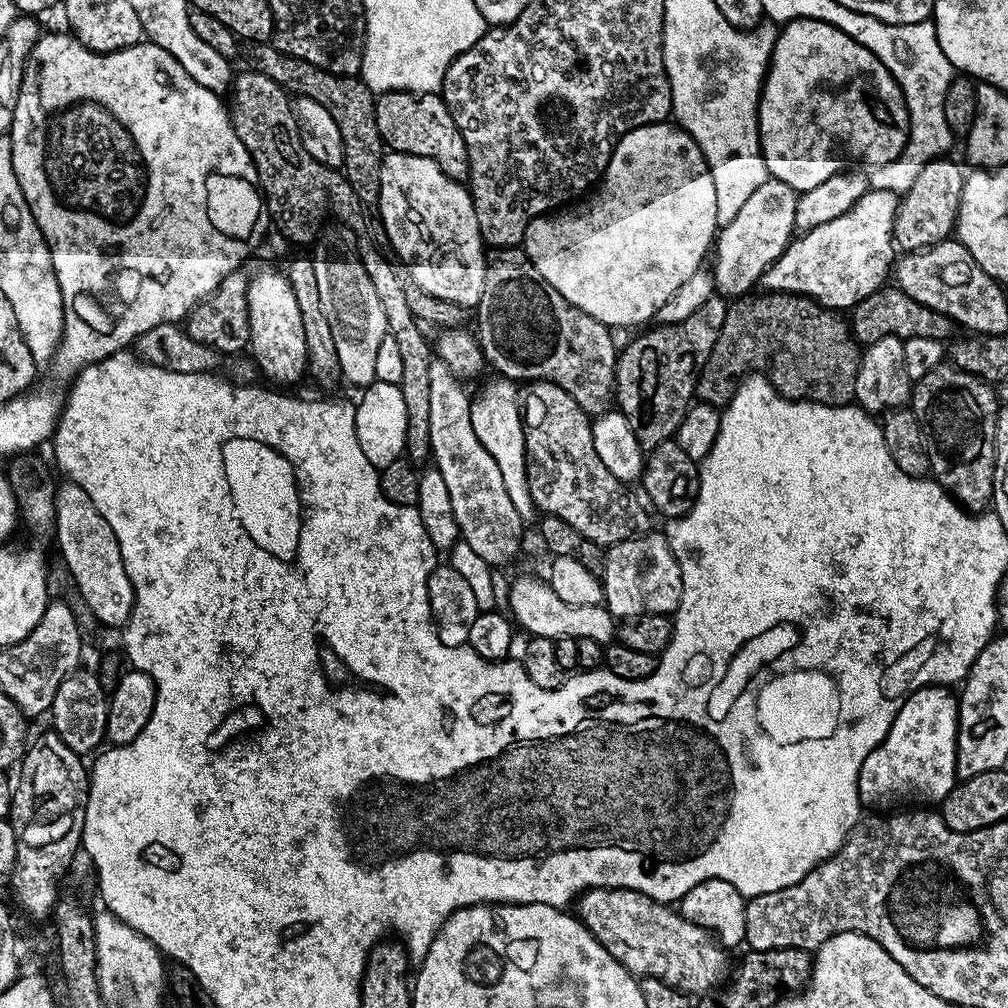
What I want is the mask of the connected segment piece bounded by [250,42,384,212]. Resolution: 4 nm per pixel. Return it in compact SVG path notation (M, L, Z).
M266 42L255 43L251 48L253 71L266 74L281 89L296 98L311 98L330 111L330 116L338 124L343 140L342 171L350 182L354 194L367 211L379 207L381 192L381 160L384 156L384 143L378 134L376 120L376 98L363 80L354 76L332 75L316 68L312 63L302 62L286 55Z

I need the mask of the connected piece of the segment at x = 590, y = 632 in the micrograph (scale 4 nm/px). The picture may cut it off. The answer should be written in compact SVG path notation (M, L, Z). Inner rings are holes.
M524 576L512 584L508 592L508 608L511 619L517 629L525 628L529 637L541 636L553 642L562 638L594 638L594 642L605 646L613 643L618 636L618 620L603 603L588 606L572 606L562 602L550 584L543 579L535 580L532 576Z

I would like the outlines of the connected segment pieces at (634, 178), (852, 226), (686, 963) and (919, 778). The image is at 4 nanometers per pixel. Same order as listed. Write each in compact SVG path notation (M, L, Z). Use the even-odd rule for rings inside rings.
M672 122L647 124L630 130L618 141L595 192L596 197L593 200L584 198L571 206L561 207L551 214L535 216L524 231L522 247L532 260L532 265L538 270L538 274L542 274L545 282L554 286L554 290L558 290L558 294L562 294L562 298L566 298L572 307L582 310L587 316L593 316L603 324L632 328L636 324L651 321L655 317L656 311L675 294L682 282L686 281L695 271L700 270L705 263L703 262L704 255L709 255L718 233L716 222L718 198L714 198L714 178L710 174L702 150L694 142L694 138L689 132Z
M870 190L846 214L838 214L834 222L822 222L822 226L814 226L814 230L803 233L793 239L785 251L772 265L765 270L762 284L769 293L786 292L798 296L806 296L833 310L851 310L855 304L862 302L870 294L874 294L889 279L890 269L894 264L894 218L898 196L895 192L878 192Z
M590 888L579 897L579 903L579 920L591 930L598 942L602 942L602 946L606 946L608 953L618 958L618 962L622 962L622 966L626 966L626 970L633 976L660 979L666 986L687 994L711 992L725 983L730 972L729 953L704 928L690 923L686 917L680 915L675 907L629 888Z
M929 686L912 692L902 710L898 710L886 738L869 754L866 762L862 762L862 770L858 774L861 805L865 809L872 808L868 810L900 810L905 806L936 806L948 797L958 783L956 732L959 717L958 696L951 687Z

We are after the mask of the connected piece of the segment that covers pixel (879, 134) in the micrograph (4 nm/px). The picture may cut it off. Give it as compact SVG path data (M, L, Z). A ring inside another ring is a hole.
M789 20L779 31L775 33L772 42L772 57L768 59L768 73L764 76L764 87L760 89L760 113L758 114L760 149L769 177L786 183L799 194L806 190L814 190L814 186L826 182L826 178L834 178L834 174L845 171L847 164L844 163L847 160L861 160L862 163L868 164L864 166L879 166L897 160L908 141L908 107L902 90L896 85L896 79L892 77L890 70L886 70L886 66L882 66L880 59L870 50L866 50L866 46L850 38L850 34L838 30L838 26L821 20Z

